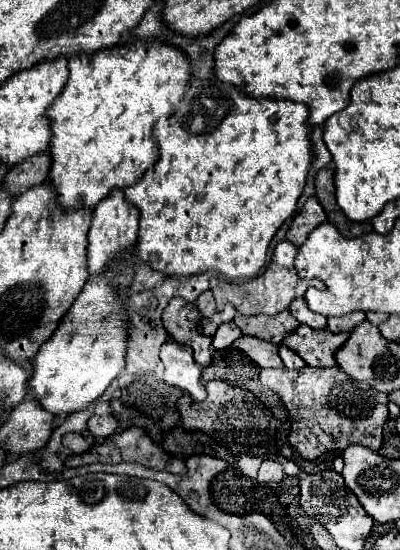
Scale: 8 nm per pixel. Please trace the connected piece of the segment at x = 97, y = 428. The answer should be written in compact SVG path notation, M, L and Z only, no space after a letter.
M92 416L88 420L88 430L98 438L108 438L116 432L118 422L114 416Z

